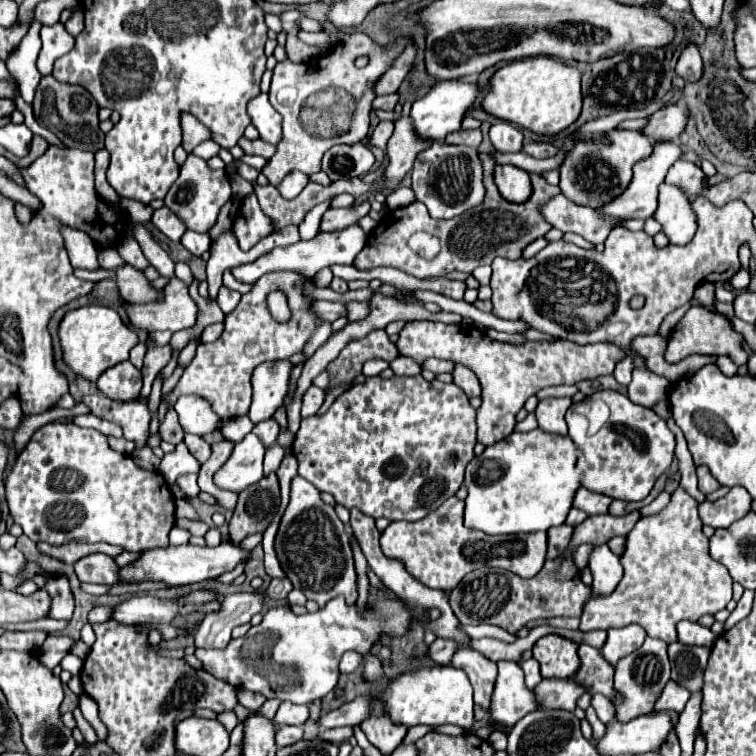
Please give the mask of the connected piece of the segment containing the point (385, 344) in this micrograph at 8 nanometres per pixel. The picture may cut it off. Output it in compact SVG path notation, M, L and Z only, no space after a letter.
M371 330L365 338L353 340L341 350L341 354L327 368L333 378L331 388L343 382L349 384L361 374L363 364L371 358L381 358L387 362L397 358L397 346L389 340L385 330Z

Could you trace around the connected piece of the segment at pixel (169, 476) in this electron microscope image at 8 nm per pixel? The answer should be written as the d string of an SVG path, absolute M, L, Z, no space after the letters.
M177 444L177 450L171 454L165 454L165 458L159 464L159 472L165 476L167 484L173 484L177 476L189 474L189 472L199 472L201 464L191 456L185 444Z

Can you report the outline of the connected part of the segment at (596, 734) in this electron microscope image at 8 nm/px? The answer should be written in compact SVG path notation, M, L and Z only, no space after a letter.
M597 714L587 716L587 720L589 720L591 728L593 728L593 745L596 747L596 743L601 739L601 734L605 734L605 724L597 718Z

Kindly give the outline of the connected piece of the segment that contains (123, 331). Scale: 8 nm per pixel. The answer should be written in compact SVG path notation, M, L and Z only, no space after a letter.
M91 304L65 314L59 326L59 338L63 346L65 362L83 378L95 382L103 370L129 360L129 350L139 342L133 328L129 328L121 316L107 306Z

